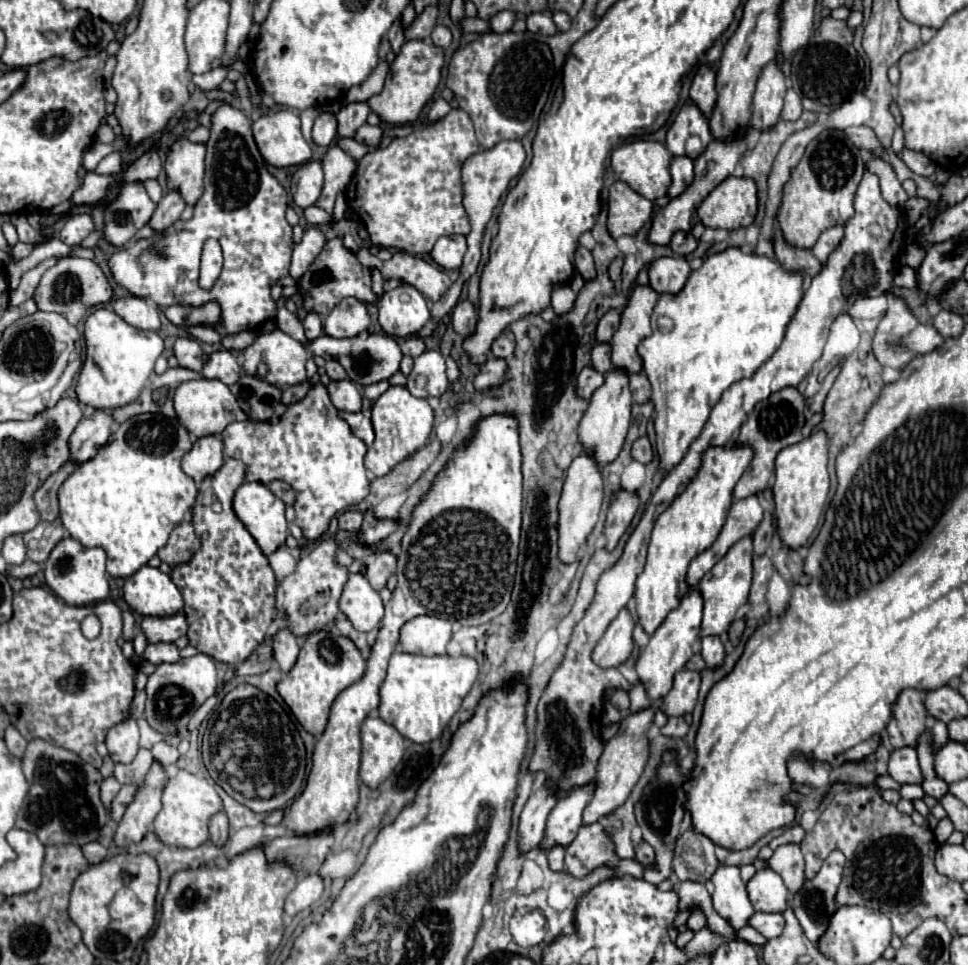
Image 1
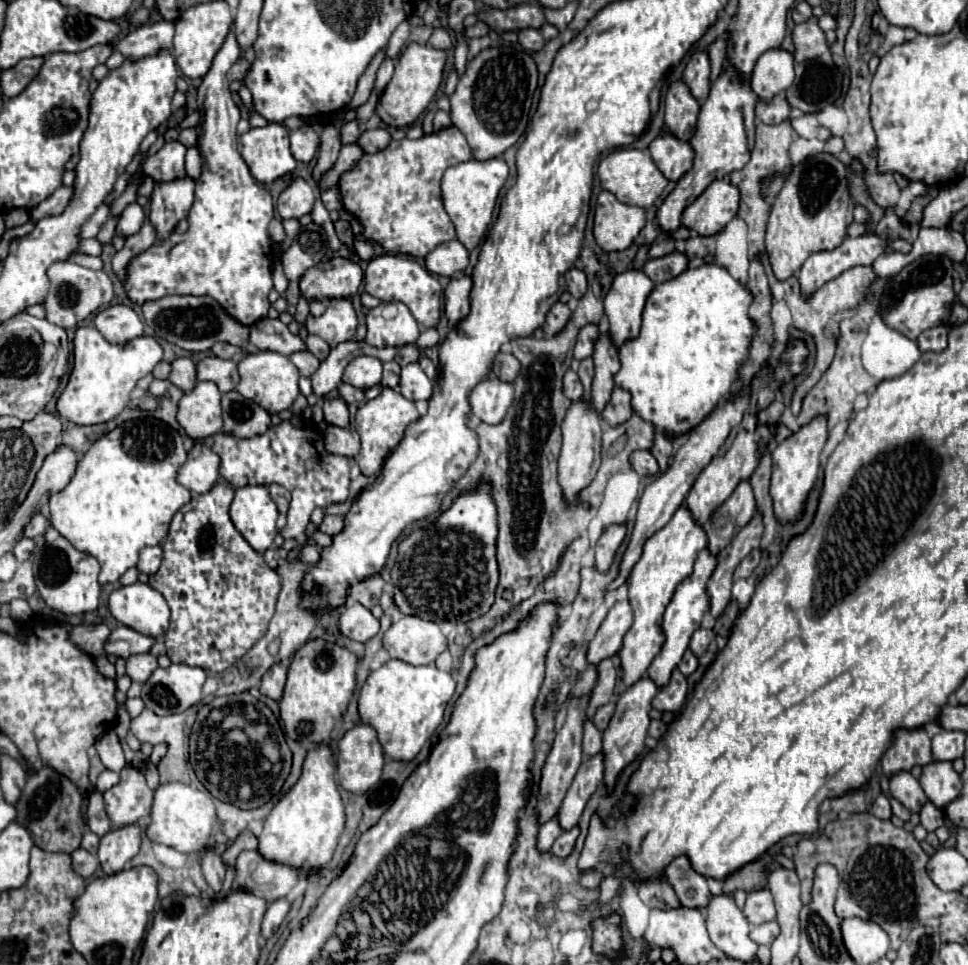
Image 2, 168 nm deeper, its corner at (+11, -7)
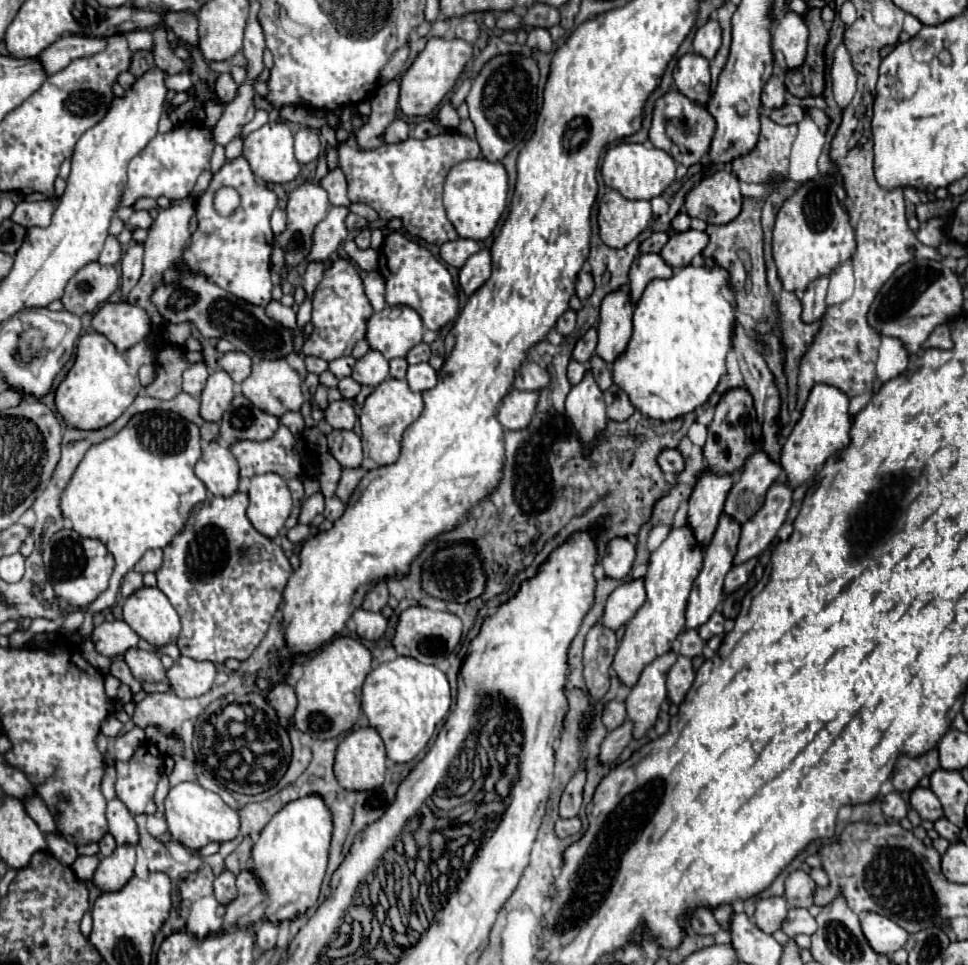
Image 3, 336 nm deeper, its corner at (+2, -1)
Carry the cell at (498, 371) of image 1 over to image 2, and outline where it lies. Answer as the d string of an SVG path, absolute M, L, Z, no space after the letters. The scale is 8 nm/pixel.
M494 375L478 383L470 393L472 413L488 425L498 425L504 421L510 405L514 401L514 387L510 383L500 383Z

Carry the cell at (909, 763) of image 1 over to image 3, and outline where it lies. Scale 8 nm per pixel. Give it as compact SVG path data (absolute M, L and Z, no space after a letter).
M915 787L911 791L911 807L915 811L919 811L921 819L937 821L943 815L943 807L941 807L937 795L927 787Z

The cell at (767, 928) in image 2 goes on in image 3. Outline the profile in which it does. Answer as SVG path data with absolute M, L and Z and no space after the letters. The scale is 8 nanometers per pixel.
M789 909L783 925L781 925L783 933L787 937L795 937L799 933L805 933L805 935L813 935L815 929L817 929L817 923L815 919L809 915L807 909Z

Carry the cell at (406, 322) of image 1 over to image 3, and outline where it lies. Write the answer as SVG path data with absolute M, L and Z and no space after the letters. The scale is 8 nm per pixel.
M407 305L385 307L373 313L367 323L369 347L383 353L385 359L405 357L407 351L421 343L425 325L419 313Z

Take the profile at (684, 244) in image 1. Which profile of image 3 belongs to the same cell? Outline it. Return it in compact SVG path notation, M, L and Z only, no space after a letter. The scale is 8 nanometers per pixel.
M653 233L645 243L641 243L641 253L659 253L669 241L669 233Z

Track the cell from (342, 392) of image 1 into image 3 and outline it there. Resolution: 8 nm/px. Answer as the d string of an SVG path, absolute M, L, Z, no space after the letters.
M341 399L341 401L329 403L329 407L325 409L325 421L333 429L353 429L353 425L357 421L357 415L353 411L351 401Z

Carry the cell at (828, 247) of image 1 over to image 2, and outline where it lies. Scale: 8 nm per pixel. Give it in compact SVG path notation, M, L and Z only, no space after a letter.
M872 235L846 239L834 251L820 251L810 255L798 273L802 299L810 299L816 289L854 265L872 265L874 259L882 253L886 253L886 241L878 235Z

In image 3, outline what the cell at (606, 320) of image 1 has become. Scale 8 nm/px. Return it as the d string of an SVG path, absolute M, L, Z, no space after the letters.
M589 329L575 345L573 349L573 359L579 361L579 363L587 363L593 353L595 353L595 347L597 347L597 331L595 329Z

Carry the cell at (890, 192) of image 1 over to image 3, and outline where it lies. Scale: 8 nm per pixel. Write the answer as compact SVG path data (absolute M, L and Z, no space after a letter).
M807 109L807 115L817 123L817 127L819 127L823 133L827 133L831 119L829 119L823 111L819 111L819 109Z

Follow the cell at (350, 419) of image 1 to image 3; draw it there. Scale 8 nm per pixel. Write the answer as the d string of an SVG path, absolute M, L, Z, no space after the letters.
M331 431L327 435L331 455L341 463L341 467L359 467L363 461L363 445L355 431Z

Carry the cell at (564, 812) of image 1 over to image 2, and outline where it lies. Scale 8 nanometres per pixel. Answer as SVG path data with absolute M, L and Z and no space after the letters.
M604 753L584 759L584 763L580 765L580 769L562 801L562 807L558 811L562 829L574 827L578 823L590 795L602 783L602 777L604 777Z

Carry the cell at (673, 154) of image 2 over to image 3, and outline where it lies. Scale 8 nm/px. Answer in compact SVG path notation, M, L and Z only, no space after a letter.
M671 89L655 103L655 115L653 115L653 125L649 129L649 139L653 145L657 145L657 149L665 149L665 153L669 153L677 163L685 167L699 163L703 155L709 151L713 133L715 133L715 121L709 115L707 107L695 105L679 91Z

